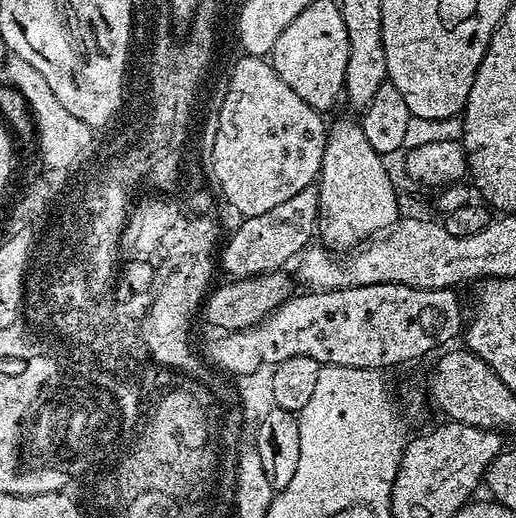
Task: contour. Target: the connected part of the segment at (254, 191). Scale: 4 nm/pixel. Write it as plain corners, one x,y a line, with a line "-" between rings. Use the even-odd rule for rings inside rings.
247,54
241,57
232,68
228,93
220,104
210,172
213,177
216,175
216,180
224,191
225,201
237,207
245,218
263,214
294,197
294,194
298,194
304,187
314,184
320,174
328,130
325,117
306,102
302,102
302,98
298,98
298,94
294,94
294,90
290,90
290,86
286,86
282,78
278,78
267,59

